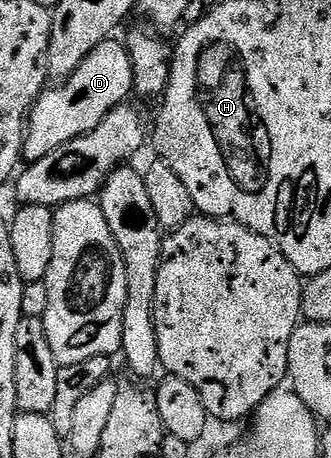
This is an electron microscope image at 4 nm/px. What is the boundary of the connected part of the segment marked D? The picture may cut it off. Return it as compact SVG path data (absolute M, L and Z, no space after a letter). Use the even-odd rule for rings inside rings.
M117 37L104 39L87 53L83 65L79 65L71 77L42 91L29 112L24 158L29 161L42 159L47 157L47 153L55 153L59 145L67 145L67 141L91 133L101 124L103 117L111 113L111 109L126 102L133 94L131 57L124 42Z

